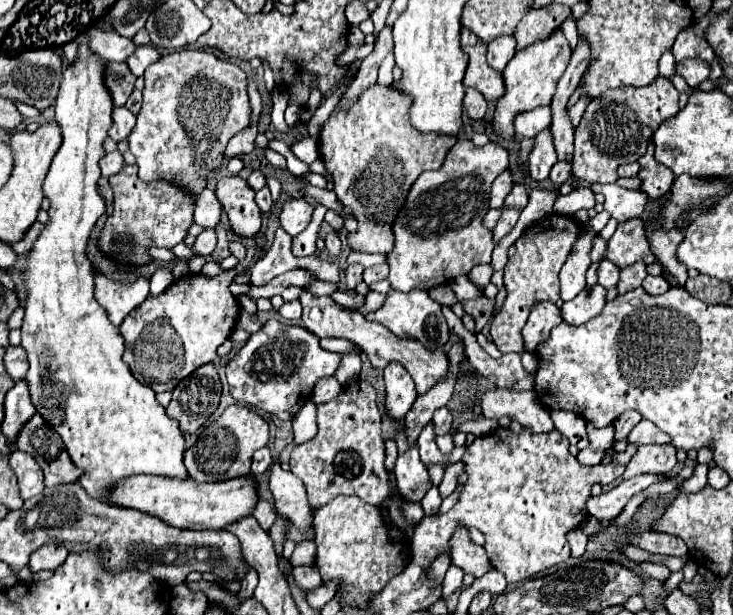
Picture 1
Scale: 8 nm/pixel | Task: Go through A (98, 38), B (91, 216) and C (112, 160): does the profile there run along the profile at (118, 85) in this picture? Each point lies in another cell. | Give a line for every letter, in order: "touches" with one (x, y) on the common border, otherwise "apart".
A: touches (117, 62)
B: touches (106, 87)
C: apart

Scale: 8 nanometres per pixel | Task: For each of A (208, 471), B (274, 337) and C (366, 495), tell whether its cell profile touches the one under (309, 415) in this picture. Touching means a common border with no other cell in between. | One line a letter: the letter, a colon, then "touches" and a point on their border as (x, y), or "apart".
A: apart
B: touches (299, 410)
C: touches (317, 428)

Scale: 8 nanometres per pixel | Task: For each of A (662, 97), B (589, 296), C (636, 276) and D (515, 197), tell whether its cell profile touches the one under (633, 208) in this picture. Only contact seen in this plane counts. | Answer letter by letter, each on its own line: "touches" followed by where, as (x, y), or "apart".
A: touches (604, 183)
B: apart
C: apart
D: apart

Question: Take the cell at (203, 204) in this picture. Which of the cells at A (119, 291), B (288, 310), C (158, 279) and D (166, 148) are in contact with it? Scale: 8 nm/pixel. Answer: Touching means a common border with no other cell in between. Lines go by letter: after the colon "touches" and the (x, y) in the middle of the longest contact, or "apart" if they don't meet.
A: apart
B: apart
C: apart
D: touches (199, 193)

